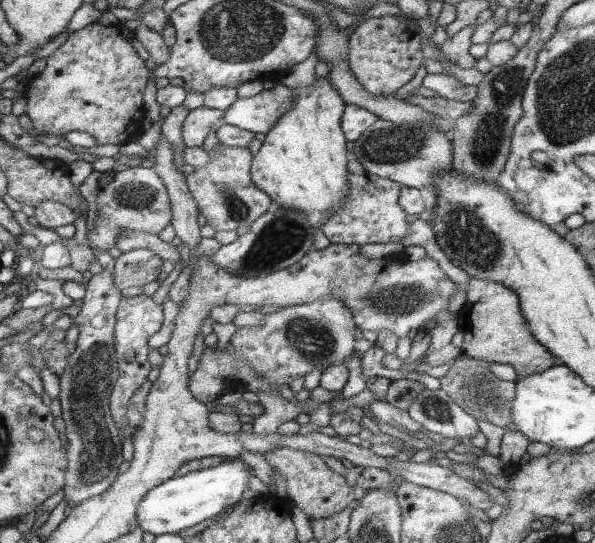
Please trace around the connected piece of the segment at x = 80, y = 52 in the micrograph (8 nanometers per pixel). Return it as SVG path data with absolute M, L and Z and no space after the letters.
M93 23L79 31L73 31L45 61L45 69L25 83L25 115L31 119L37 133L59 137L71 131L83 131L93 135L99 145L125 145L127 139L131 139L131 135L141 129L141 91L147 81L147 69L143 65L143 59L135 55L135 47L131 47L115 27Z

